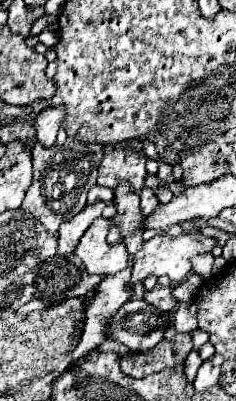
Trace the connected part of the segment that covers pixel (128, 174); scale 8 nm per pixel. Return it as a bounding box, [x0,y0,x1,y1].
[97,147,145,191]

